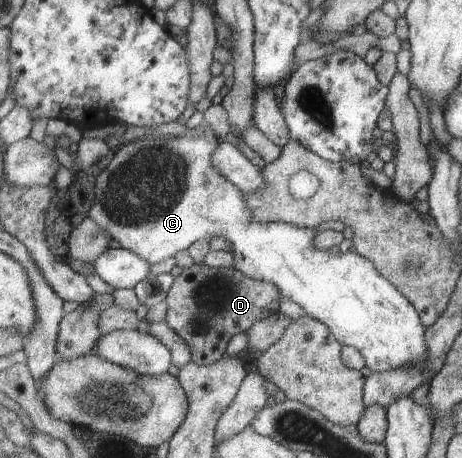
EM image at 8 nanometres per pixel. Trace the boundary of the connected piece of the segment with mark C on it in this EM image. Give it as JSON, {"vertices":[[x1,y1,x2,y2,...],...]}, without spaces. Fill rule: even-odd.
{"vertices":[[208,128,208,132,198,137,189,136,188,132,182,136,144,136,119,146,109,165,97,176,96,202,90,210,90,217,107,229,124,249,138,253,150,264,172,258,176,252,187,250,194,242,204,240,207,236,222,236,232,244,233,268,254,280,276,284,286,299,302,306,309,317,326,324,343,345,360,350,372,372,391,371,428,362,427,327,409,297,382,276,373,261,357,251,332,255,324,248,316,248,314,238,321,233,316,228,282,221,257,220,246,200,246,193,218,172,213,164,214,152,220,143,217,134]]}

